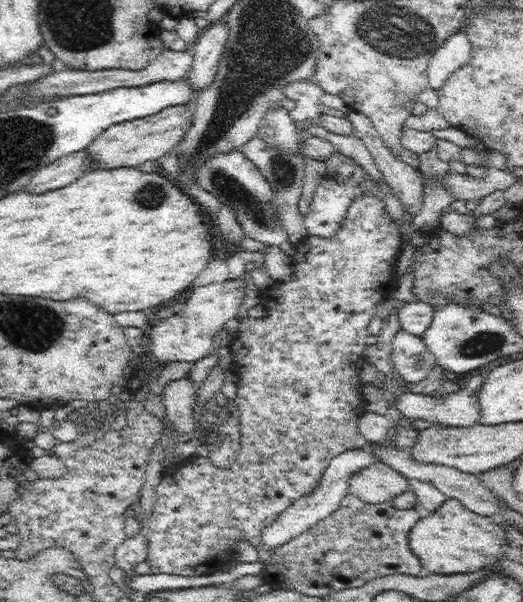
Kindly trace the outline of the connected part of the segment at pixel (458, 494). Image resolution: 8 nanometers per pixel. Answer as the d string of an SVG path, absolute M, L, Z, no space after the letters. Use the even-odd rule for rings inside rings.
M374 448L374 453L378 460L390 465L394 470L403 474L407 479L415 478L422 482L432 483L447 499L459 500L468 510L481 514L482 516L490 516L491 514L500 514L502 512L502 500L492 492L478 475L470 474L454 467L442 464L424 464L416 462L404 448Z

